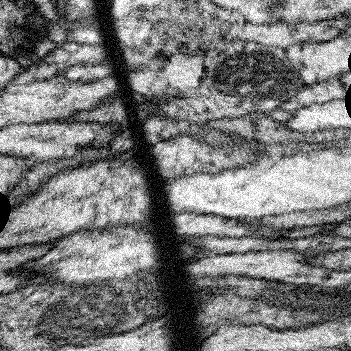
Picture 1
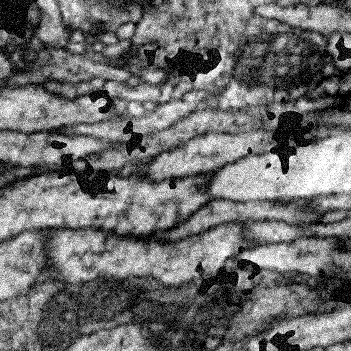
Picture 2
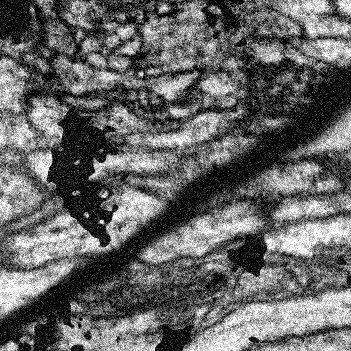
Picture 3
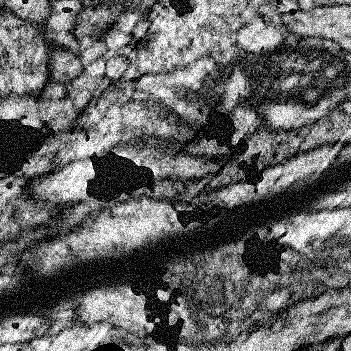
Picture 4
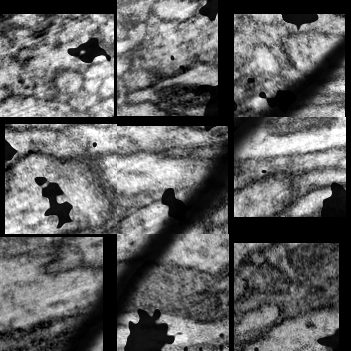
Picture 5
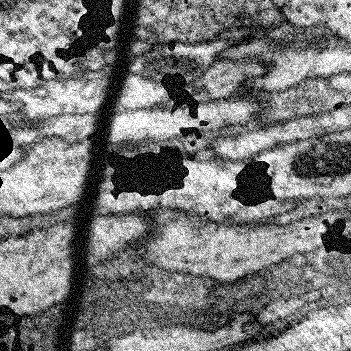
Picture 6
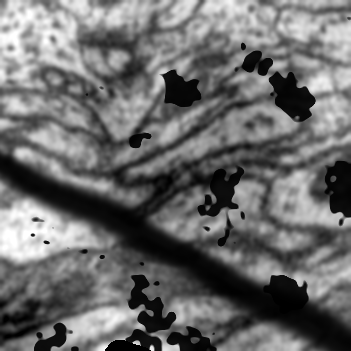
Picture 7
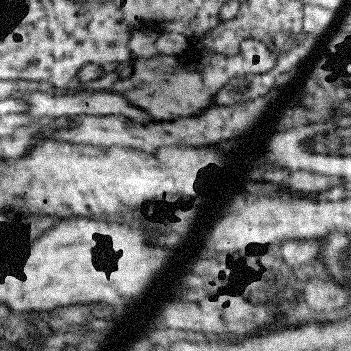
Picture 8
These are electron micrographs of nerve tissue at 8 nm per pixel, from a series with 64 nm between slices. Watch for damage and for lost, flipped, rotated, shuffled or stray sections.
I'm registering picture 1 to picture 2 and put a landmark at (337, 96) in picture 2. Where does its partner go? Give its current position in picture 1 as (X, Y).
(320, 107)

